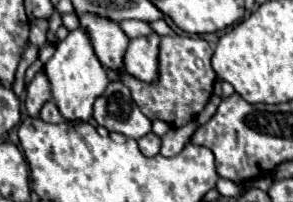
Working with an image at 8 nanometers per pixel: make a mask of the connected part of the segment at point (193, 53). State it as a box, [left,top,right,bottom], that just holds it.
[119,36,217,128]

